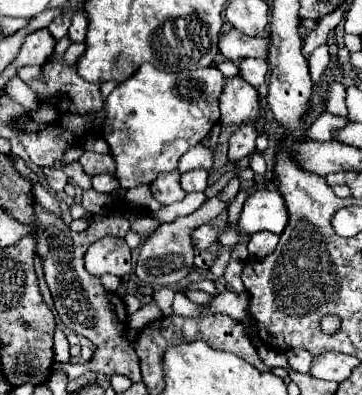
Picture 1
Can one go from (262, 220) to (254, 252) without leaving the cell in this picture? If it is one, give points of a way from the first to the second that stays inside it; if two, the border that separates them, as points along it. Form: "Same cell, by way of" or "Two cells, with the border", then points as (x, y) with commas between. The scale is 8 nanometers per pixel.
Two cells, with the border (251, 235), (256, 234), (257, 232), (272, 232), (273, 234), (280, 235)

